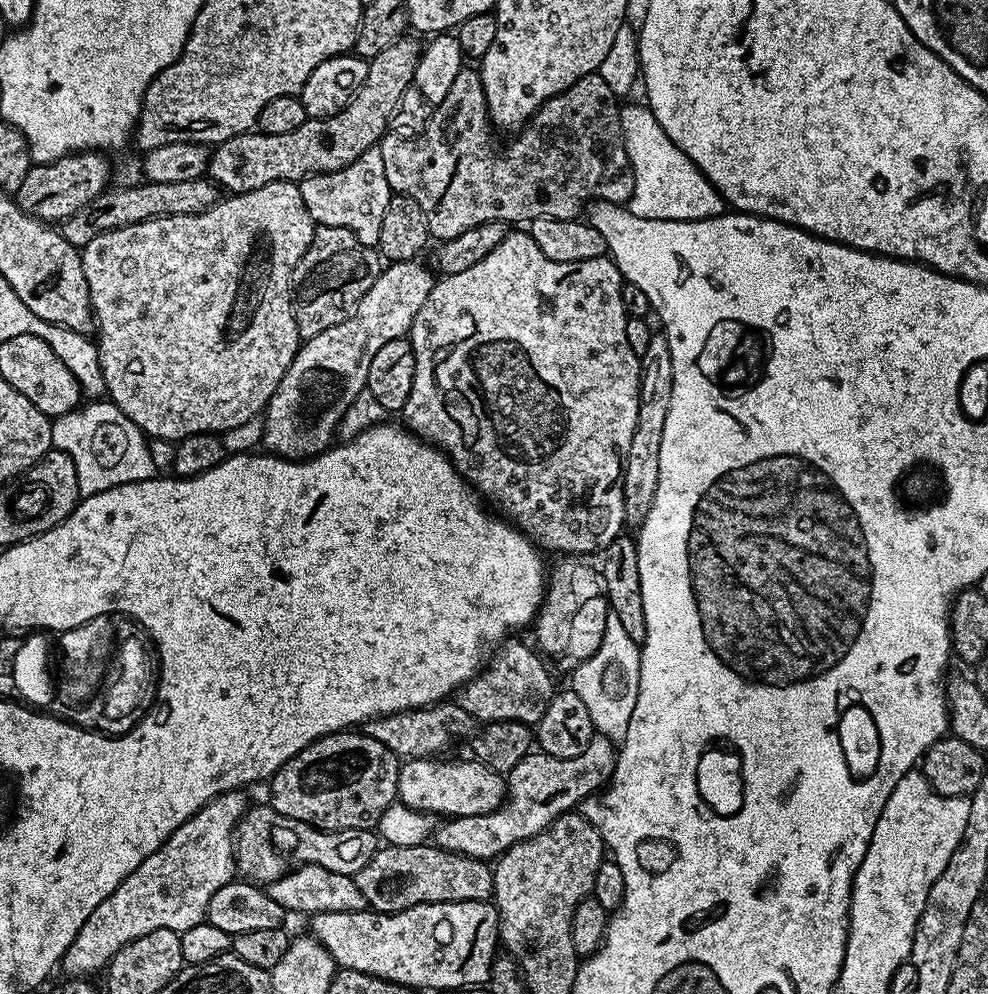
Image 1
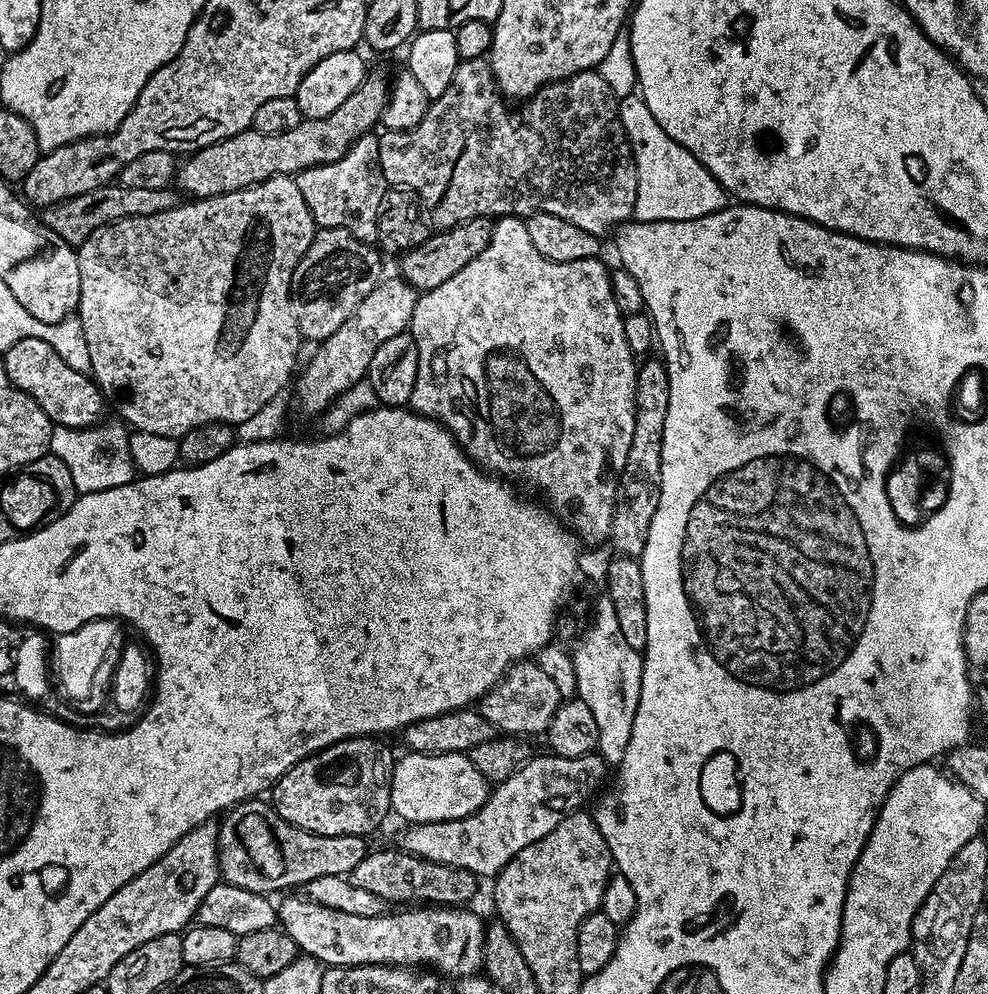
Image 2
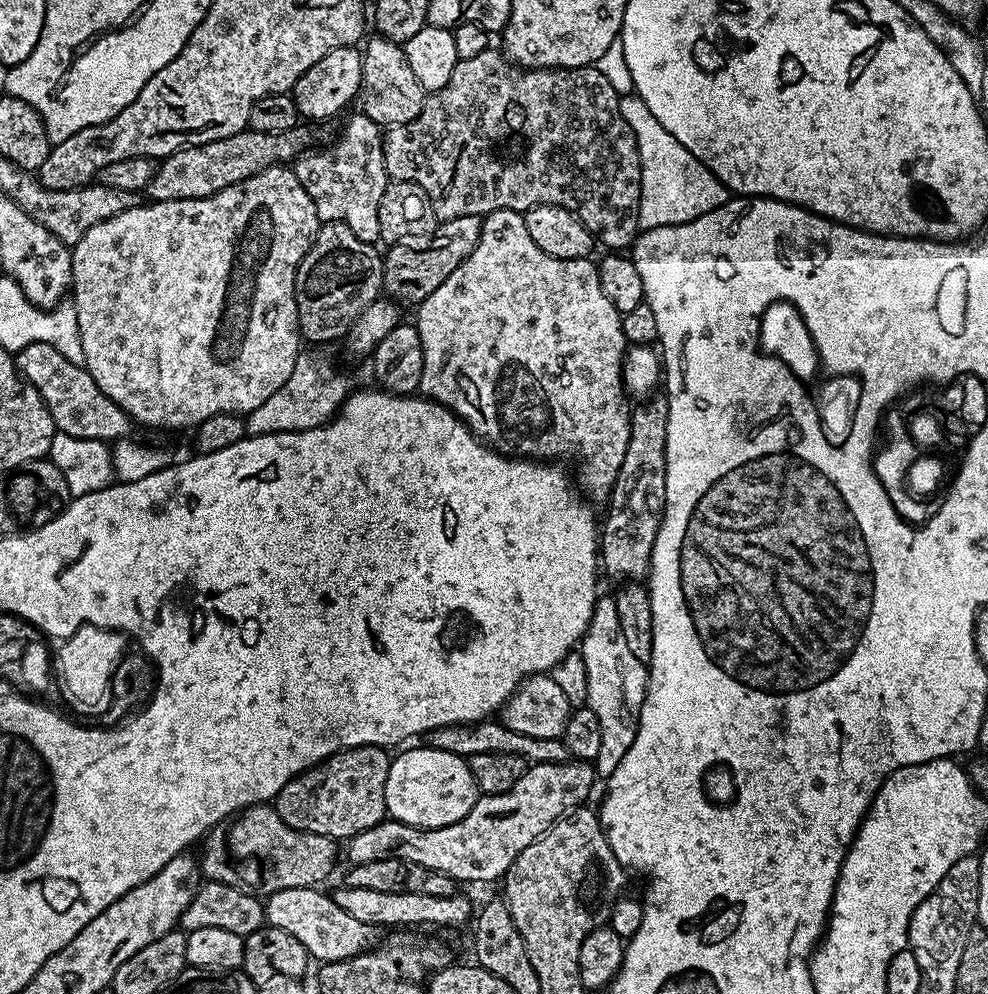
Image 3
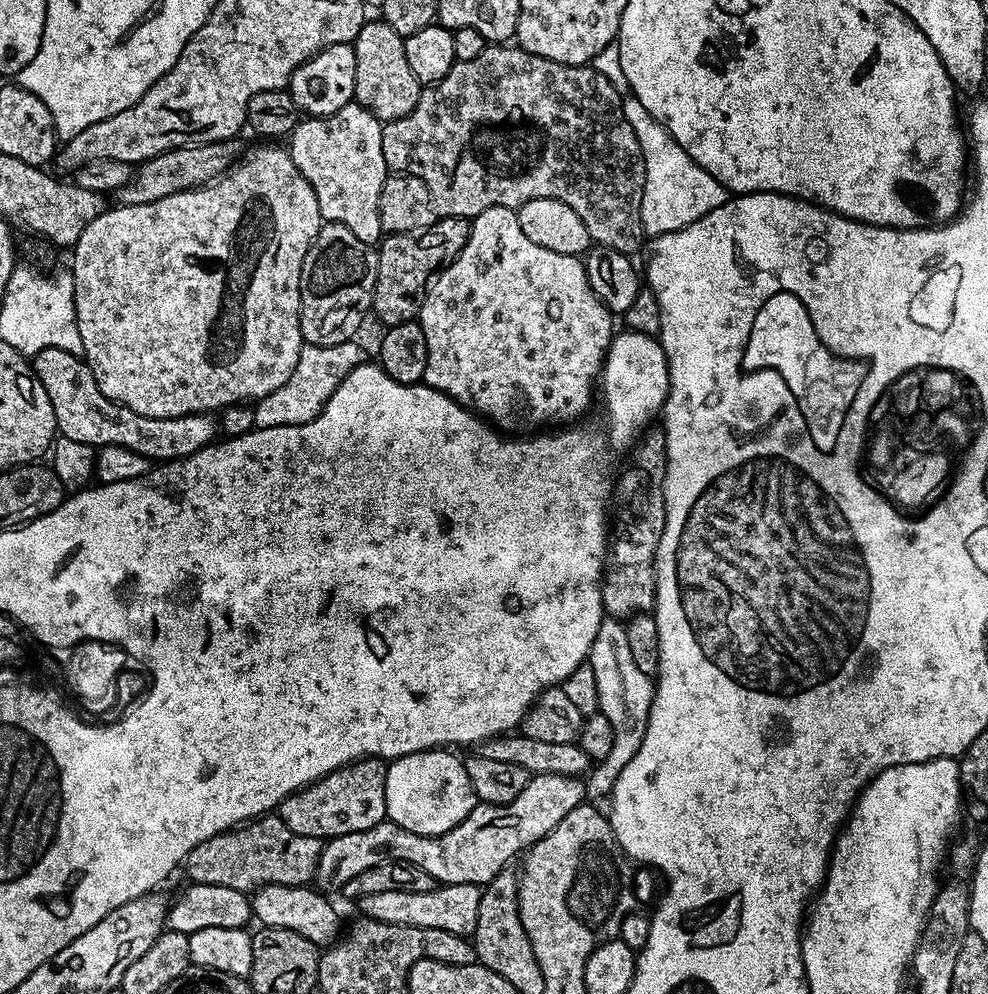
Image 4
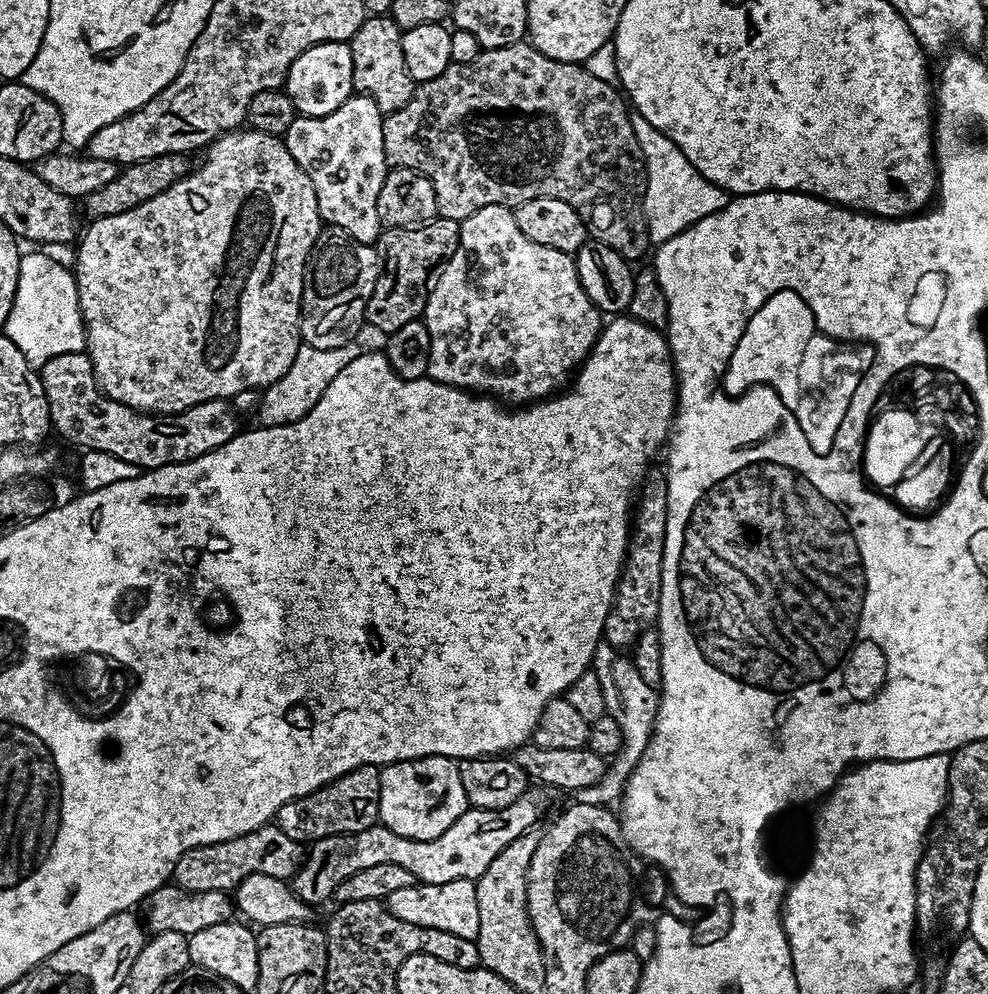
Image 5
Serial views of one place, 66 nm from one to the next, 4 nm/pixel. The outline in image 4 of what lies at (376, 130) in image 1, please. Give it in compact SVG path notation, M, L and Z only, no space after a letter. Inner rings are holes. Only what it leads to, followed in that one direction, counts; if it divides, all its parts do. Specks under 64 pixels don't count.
M230 139L214 144L190 144L186 148L171 148L169 152L163 152L143 161L133 171L130 182L126 182L114 194L115 203L142 206L146 202L158 202L158 198L166 198L170 194L178 194L197 186L210 184L220 179L229 168L233 167L237 159L236 143L235 139Z

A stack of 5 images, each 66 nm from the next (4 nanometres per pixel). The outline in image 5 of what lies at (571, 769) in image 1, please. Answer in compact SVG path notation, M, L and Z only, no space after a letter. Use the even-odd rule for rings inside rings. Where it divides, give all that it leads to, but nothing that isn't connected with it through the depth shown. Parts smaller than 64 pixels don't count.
M525 794L518 798L518 802L510 802L510 806L502 810L469 807L458 818L458 822L450 826L450 830L433 840L402 838L379 822L366 830L317 840L307 849L303 864L295 876L291 877L292 893L310 906L317 906L323 900L331 901L335 897L338 882L350 878L350 874L358 874L358 870L378 866L378 862L394 862L394 866L403 866L421 884L476 881L482 874L486 874L486 866L490 866L490 862L494 862L494 858L498 858L498 854L502 854L502 850L506 850L506 846L510 846L514 838L537 827L536 819L539 818L544 804L532 795Z

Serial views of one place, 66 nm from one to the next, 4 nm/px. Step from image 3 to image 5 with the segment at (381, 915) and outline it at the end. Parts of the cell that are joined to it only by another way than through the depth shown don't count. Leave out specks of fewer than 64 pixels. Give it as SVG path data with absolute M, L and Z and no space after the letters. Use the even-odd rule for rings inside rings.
M455 880L441 884L417 882L402 886L402 890L394 890L394 894L388 896L386 907L394 918L402 918L402 922L410 922L414 926L442 930L463 940L475 940L478 934L478 894L474 880Z

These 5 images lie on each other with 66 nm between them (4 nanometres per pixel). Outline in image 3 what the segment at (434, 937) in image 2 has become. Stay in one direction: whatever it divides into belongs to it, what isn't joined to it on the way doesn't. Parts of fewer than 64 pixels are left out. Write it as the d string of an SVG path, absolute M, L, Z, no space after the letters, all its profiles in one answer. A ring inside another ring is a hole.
M315 887L272 892L263 901L265 921L271 927L286 930L286 934L298 938L313 961L325 964L367 952L377 943L378 930L374 926L366 926L366 922L350 918L335 898L320 891L324 890Z

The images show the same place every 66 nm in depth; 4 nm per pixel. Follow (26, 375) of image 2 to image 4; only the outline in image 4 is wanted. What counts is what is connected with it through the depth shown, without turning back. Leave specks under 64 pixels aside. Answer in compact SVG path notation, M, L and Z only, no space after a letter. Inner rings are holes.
M47 348L31 357L30 363L38 382L46 389L50 406L54 406L54 418L61 436L89 444L96 450L108 446L125 447L149 462L184 460L217 439L217 421L207 412L178 418L146 418L126 406L115 404L98 390L90 366L80 356L66 350Z

